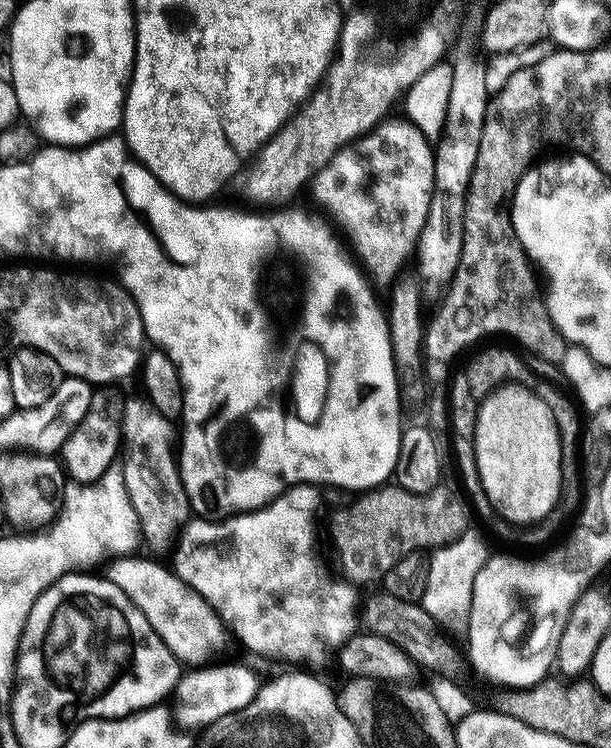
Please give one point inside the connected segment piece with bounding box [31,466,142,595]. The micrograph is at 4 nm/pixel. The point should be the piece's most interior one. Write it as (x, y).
(95, 523)

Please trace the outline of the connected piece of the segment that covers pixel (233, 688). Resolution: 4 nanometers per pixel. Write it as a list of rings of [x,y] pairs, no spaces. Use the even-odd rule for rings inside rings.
[[[220,664],[217,668],[208,667],[210,666],[187,671],[176,686],[174,698],[183,705],[176,710],[178,720],[181,725],[186,724],[187,726],[184,726],[190,730],[208,728],[221,720],[233,717],[236,713],[244,711],[260,692],[261,679],[258,680],[257,676],[242,664]]]

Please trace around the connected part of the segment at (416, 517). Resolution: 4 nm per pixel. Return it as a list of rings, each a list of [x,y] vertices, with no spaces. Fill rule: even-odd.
[[[381,486],[357,495],[348,508],[335,509],[328,520],[328,536],[336,547],[343,579],[352,586],[383,581],[404,556],[441,548],[469,531],[470,508],[457,492],[437,486],[432,492],[415,495],[399,486]]]

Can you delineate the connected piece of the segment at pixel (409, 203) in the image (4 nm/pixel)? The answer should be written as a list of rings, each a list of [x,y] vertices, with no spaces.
[[[389,118],[380,124],[379,127],[372,129],[367,135],[360,137],[351,146],[345,148],[337,156],[323,168],[321,172],[317,172],[310,181],[310,189],[316,195],[318,203],[322,204],[330,213],[334,214],[335,218],[340,222],[339,227],[345,228],[348,231],[349,236],[352,238],[353,244],[356,246],[357,252],[366,260],[367,266],[372,270],[371,275],[377,276],[380,280],[388,280],[392,282],[401,275],[404,262],[415,253],[419,243],[420,235],[424,229],[424,223],[428,217],[428,211],[430,210],[430,198],[432,197],[432,191],[434,190],[435,182],[435,156],[433,145],[429,140],[413,125],[409,123],[407,119]]]

